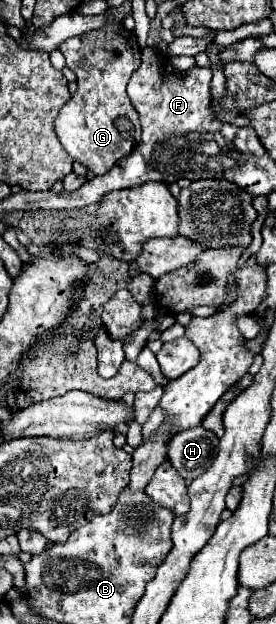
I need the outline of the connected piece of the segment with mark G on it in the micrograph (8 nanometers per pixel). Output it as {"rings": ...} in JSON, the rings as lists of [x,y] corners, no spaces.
{"rings":[[[112,23],[112,25],[104,25],[102,29],[96,29],[94,33],[86,33],[82,37],[66,39],[60,45],[60,51],[62,51],[64,59],[66,59],[66,67],[72,69],[76,73],[76,77],[78,77],[76,79],[78,91],[60,109],[60,113],[56,117],[56,135],[58,135],[58,141],[62,143],[62,147],[66,149],[66,153],[74,161],[82,163],[94,175],[104,175],[122,157],[126,157],[134,149],[134,145],[138,143],[138,139],[140,139],[138,113],[136,113],[136,109],[132,109],[132,103],[130,103],[130,99],[126,95],[128,79],[132,77],[132,73],[140,65],[140,45],[138,45],[138,39],[136,39],[136,35],[132,31],[128,31],[120,23]]]}

